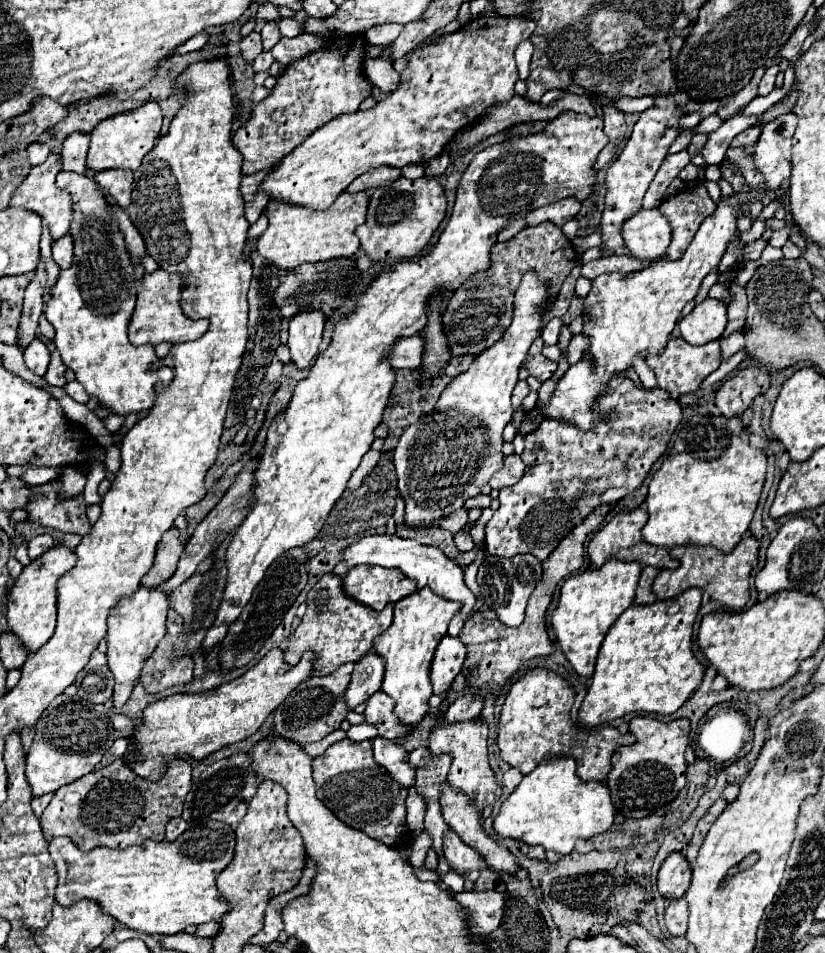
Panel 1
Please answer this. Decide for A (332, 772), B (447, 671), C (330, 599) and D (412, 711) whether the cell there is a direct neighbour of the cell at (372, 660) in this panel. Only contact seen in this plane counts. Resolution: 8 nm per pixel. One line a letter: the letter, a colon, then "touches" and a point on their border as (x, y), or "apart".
A: apart
B: apart
C: touches (363, 656)
D: touches (383, 666)

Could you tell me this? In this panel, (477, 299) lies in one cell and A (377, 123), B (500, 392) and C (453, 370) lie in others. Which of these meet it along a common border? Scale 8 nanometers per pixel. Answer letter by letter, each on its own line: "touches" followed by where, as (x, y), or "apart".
A: apart
B: touches (513, 307)
C: touches (464, 354)

